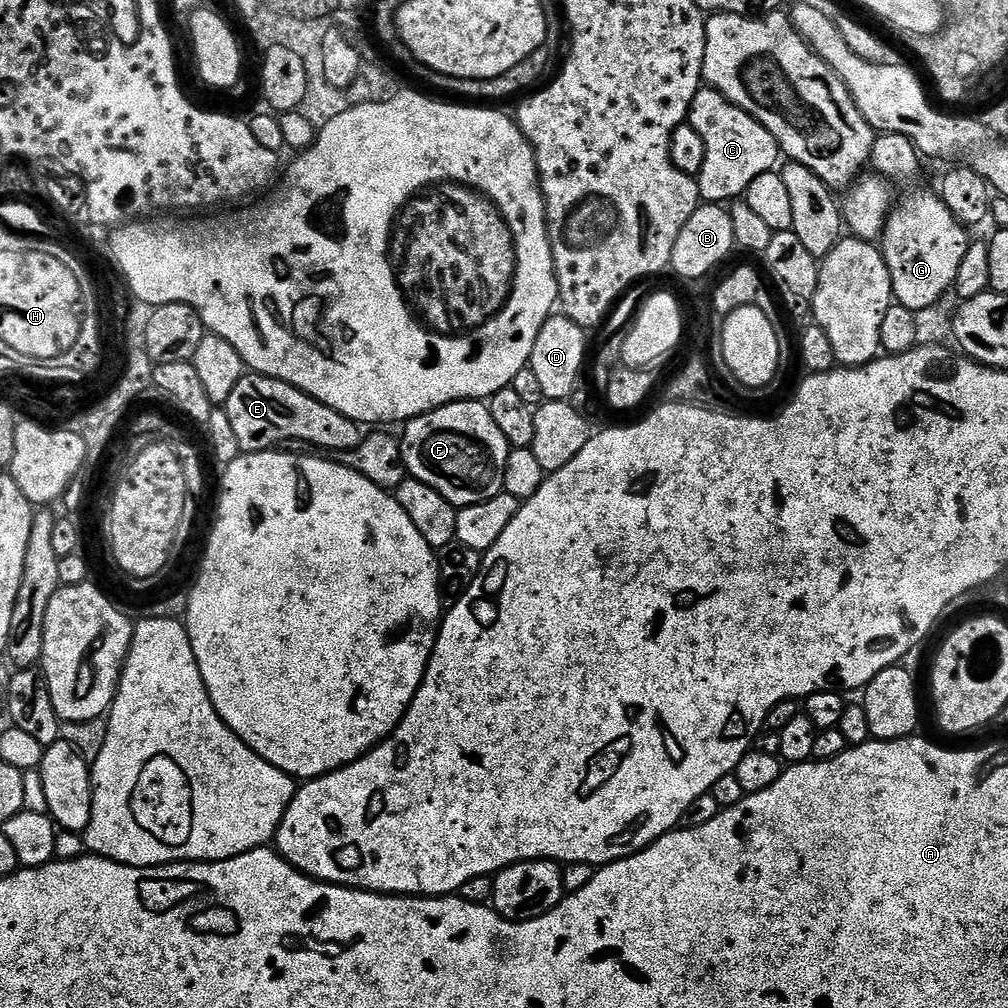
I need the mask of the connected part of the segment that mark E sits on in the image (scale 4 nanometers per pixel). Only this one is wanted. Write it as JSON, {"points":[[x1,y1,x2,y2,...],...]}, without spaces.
{"points":[[245,374,234,386,230,398,223,404,223,410,230,418,230,426,238,438,238,446,241,453,267,452,275,449,287,439,300,439,311,445,313,449,328,448,329,453,341,452,342,450,354,450,362,439,361,425,355,420,346,418,346,414,338,414,330,406,318,402,313,396,307,396,302,390,298,390,293,384,287,384,281,380,275,380,269,376]]}

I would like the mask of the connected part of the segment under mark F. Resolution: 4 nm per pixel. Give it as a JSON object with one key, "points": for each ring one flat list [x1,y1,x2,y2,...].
{"points":[[456,400,453,404,415,416,407,421,403,428,404,465,408,467,409,477,426,482,426,486,434,486,434,490,438,490,442,498,455,504,457,509,470,506,474,502,486,502,486,498,494,498,504,491,506,458,510,449,506,438,502,438,502,430,498,430,487,403,478,400]]}

